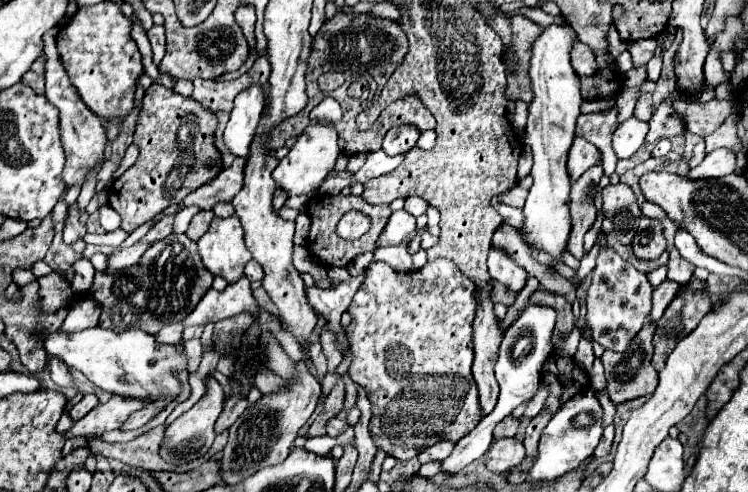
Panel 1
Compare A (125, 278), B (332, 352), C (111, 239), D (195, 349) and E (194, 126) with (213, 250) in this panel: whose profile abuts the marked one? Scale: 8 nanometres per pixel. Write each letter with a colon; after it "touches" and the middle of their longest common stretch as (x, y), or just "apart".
A: touches (202, 261)
B: apart
C: apart
D: apart
E: apart

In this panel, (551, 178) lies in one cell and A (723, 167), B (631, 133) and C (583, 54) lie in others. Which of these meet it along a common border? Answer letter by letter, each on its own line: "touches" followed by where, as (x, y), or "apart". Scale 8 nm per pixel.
A: apart
B: apart
C: touches (571, 59)

